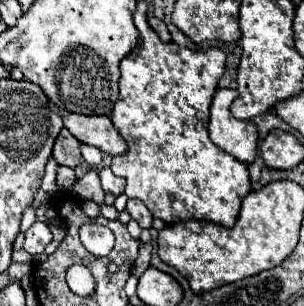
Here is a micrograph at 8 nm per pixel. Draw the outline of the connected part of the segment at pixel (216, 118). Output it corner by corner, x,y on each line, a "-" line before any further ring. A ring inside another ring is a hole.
219,88
211,104
209,136
215,146
229,152
237,160
249,164
257,156
257,126
249,120
237,120
231,114
231,102
237,98
237,90

